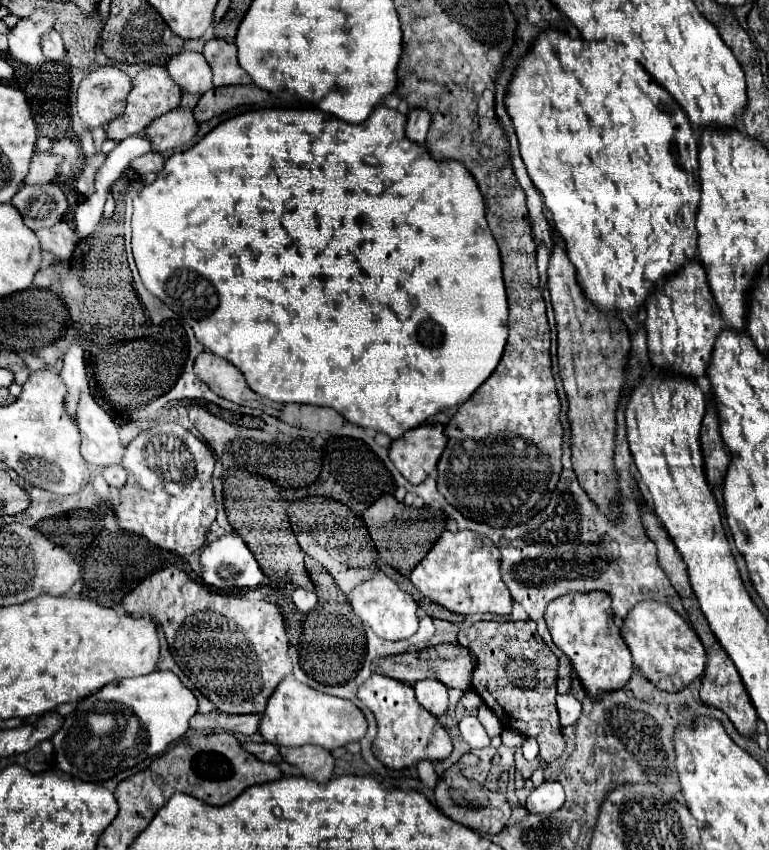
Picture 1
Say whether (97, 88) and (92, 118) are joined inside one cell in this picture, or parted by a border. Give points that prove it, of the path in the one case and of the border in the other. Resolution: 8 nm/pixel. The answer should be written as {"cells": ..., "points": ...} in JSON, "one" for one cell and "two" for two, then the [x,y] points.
{"cells":"one","points":[[91,103]]}

